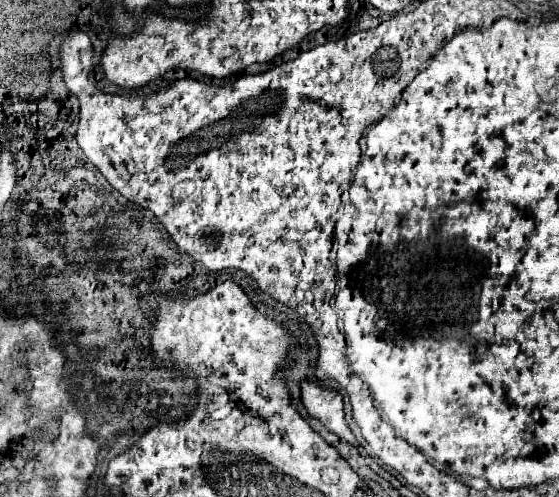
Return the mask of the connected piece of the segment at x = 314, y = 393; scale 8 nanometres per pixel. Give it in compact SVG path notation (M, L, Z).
M301 383L301 399L307 409L307 413L315 419L319 419L329 431L345 439L347 443L357 447L357 439L349 425L345 423L345 411L343 411L343 397L337 391L323 389L313 383Z

